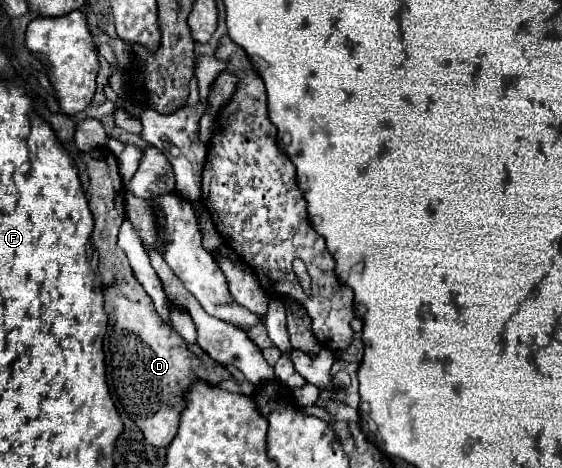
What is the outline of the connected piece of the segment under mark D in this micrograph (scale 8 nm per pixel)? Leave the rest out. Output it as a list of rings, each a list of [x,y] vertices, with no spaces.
[[[106,149],[90,153],[86,167],[90,187],[86,191],[90,211],[94,215],[92,243],[98,253],[98,271],[104,281],[104,301],[112,309],[114,325],[110,331],[110,365],[114,393],[128,417],[142,429],[146,441],[154,447],[168,447],[178,431],[180,411],[184,407],[184,391],[198,377],[212,385],[230,379],[224,365],[208,357],[196,343],[186,343],[154,309],[152,297],[136,281],[126,253],[116,245],[118,227],[124,221],[124,185],[118,173],[118,161]]]

